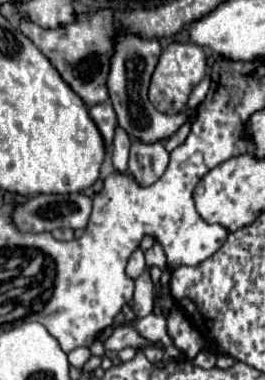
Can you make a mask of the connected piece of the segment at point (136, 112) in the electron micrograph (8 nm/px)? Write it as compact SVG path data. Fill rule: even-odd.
M123 35L117 39L115 45L115 55L113 55L113 63L111 63L111 73L109 73L109 97L113 103L113 109L117 113L117 121L119 127L125 129L125 133L135 139L141 141L145 145L157 143L157 141L165 141L171 139L179 127L189 121L191 117L195 117L195 109L187 109L185 113L177 113L177 115L165 115L159 113L147 99L147 87L149 87L149 79L153 75L153 69L161 57L161 45L155 39L141 39L139 35Z

